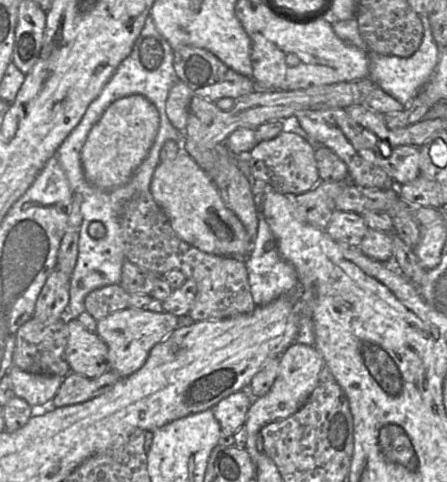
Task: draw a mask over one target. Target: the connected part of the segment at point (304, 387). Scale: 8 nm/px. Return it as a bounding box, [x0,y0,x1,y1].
[243,342,324,464]

